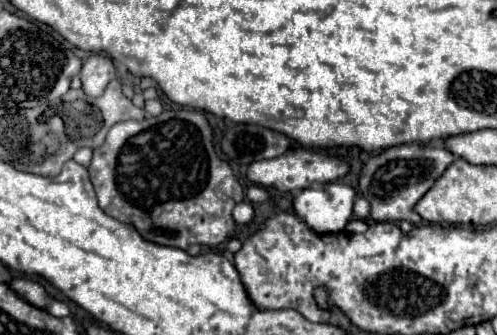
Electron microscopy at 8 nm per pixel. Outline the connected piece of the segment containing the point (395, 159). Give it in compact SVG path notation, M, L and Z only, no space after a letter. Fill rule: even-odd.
M397 145L371 157L359 173L359 189L371 205L371 219L375 221L401 221L407 219L413 225L425 225L415 213L415 203L431 189L441 173L453 163L453 153L443 145Z

